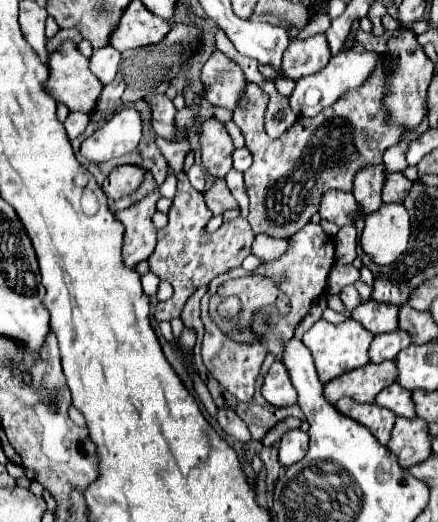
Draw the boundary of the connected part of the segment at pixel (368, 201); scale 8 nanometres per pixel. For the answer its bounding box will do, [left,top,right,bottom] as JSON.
[352,163,386,215]

